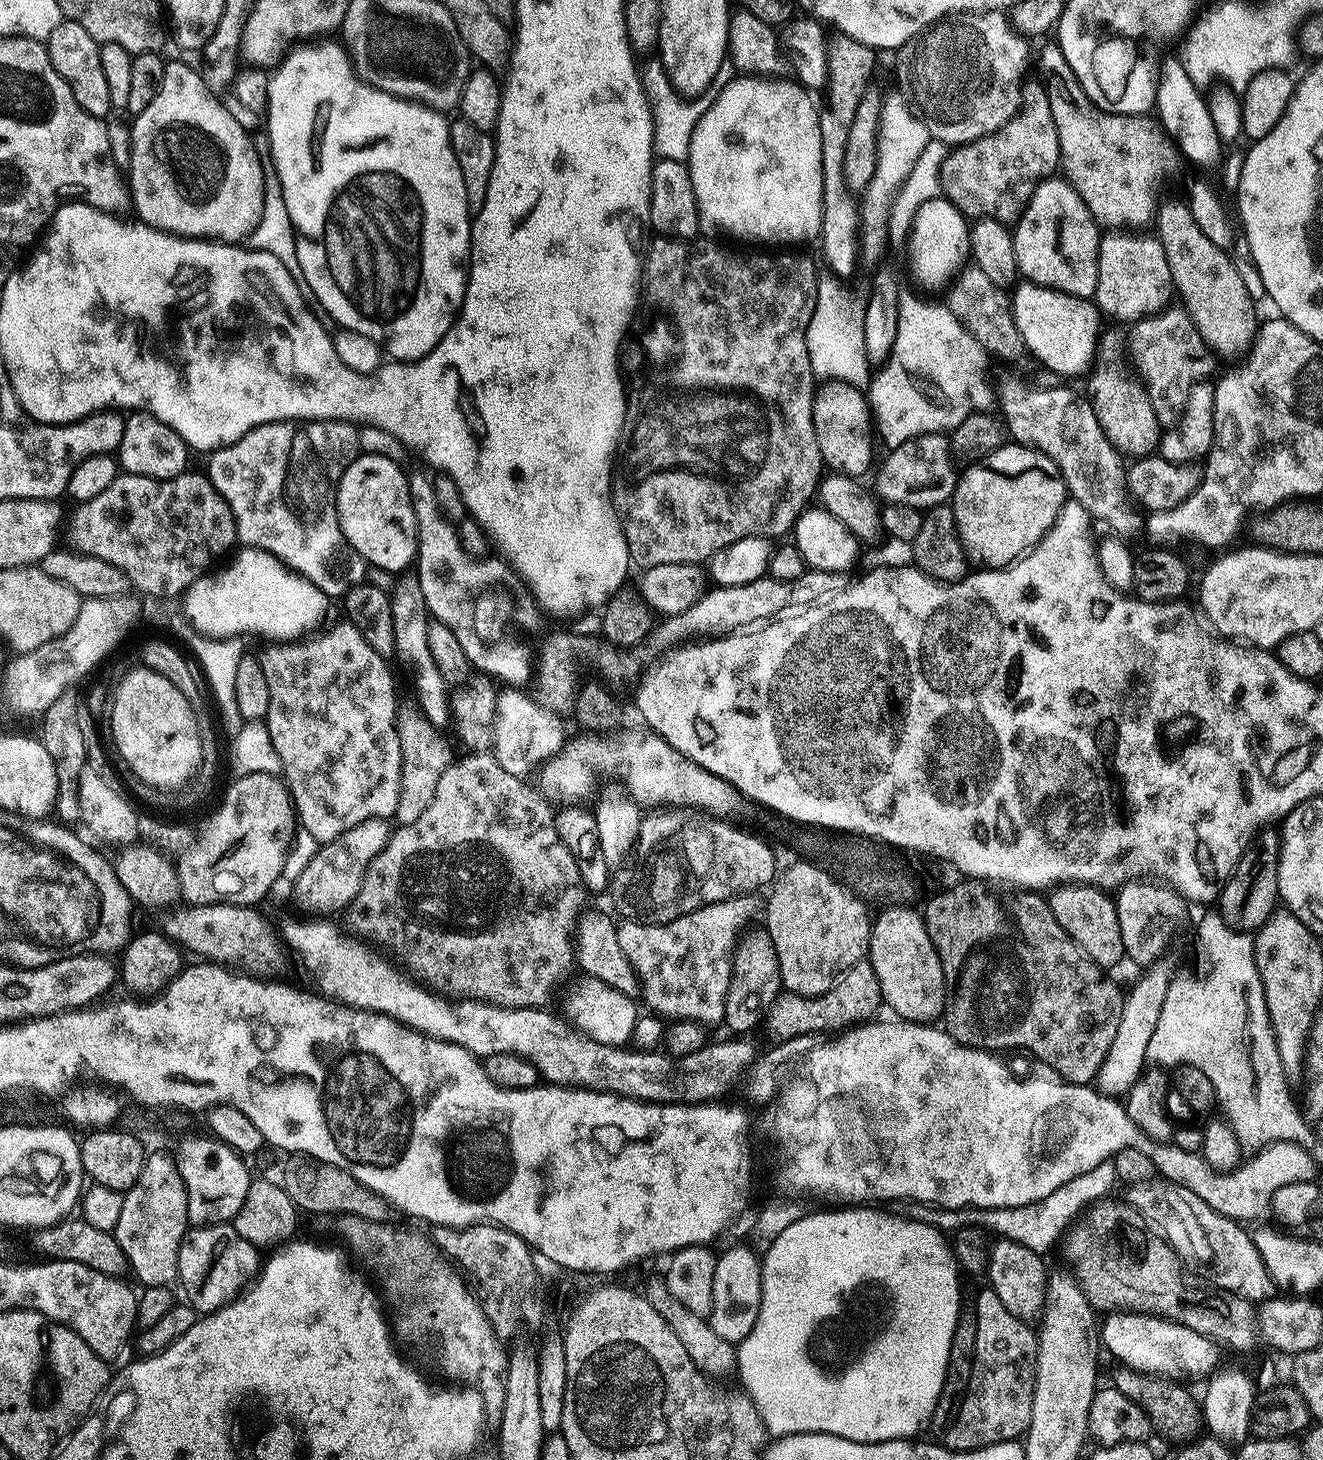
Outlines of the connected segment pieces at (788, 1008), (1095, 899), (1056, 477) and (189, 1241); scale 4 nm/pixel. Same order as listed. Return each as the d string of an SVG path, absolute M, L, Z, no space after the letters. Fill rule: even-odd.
M867 958L859 960L854 967L848 969L843 976L837 979L821 996L809 994L782 994L772 1004L766 1017L767 1027L777 1032L777 1037L787 1038L802 1034L821 1034L830 1028L843 1029L853 1022L864 1022L876 1007L881 1007L880 979L874 972L874 966ZM851 1020L856 1020L852 1021ZM843 1024L848 1024L844 1025Z
M1063 882L1047 893L1046 899L1058 926L1074 941L1095 964L1112 970L1119 960L1125 959L1122 946L1122 926L1118 926L1116 901L1105 889L1083 882Z
M1019 442L1004 444L990 455L979 457L969 464L972 465L965 472L963 469L959 473L956 490L950 501L951 510L955 513L961 530L961 539L967 551L984 563L981 565L988 568L1006 568L1035 548L1036 543L1048 533L1050 526L1054 526L1064 501L1070 496L1064 473L1061 472L1060 465L1045 452Z
M228 1222L189 1227L178 1250L178 1284L184 1287L183 1299L198 1314L216 1312L235 1300L261 1268L262 1256L256 1245L246 1242Z

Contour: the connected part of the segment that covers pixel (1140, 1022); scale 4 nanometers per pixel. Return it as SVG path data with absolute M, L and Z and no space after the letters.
M1166 959L1152 961L1141 971L1144 973L1137 978L1136 985L1127 989L1118 1034L1114 1034L1114 1042L1110 1042L1110 1050L1100 1067L1098 1087L1105 1096L1123 1097L1146 1067L1150 1038L1154 1038L1154 1026L1158 1026L1158 1014L1162 1014L1166 1002L1166 990L1170 990L1170 982L1178 968L1174 961Z

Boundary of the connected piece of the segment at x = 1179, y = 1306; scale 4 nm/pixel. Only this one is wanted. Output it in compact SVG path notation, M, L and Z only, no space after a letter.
M1108 1198L1091 1207L1087 1216L1087 1220L1081 1219L1067 1233L1066 1239L1068 1238L1068 1256L1072 1259L1073 1264L1071 1267L1079 1278L1081 1288L1093 1309L1151 1312L1153 1315L1162 1315L1170 1320L1176 1320L1184 1326L1190 1327L1195 1333L1210 1337L1217 1343L1223 1340L1224 1320L1220 1320L1220 1316L1212 1316L1212 1312L1208 1312L1208 1308L1196 1308L1196 1304L1192 1304L1192 1300L1188 1300L1188 1296L1194 1290L1184 1284L1182 1278L1184 1270L1180 1257L1176 1255L1176 1251L1169 1246L1163 1236L1146 1227L1145 1221L1137 1216L1133 1208L1124 1202L1115 1204L1112 1198Z

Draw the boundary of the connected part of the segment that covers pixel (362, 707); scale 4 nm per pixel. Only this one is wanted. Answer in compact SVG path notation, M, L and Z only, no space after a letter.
M351 622L336 624L329 632L316 636L313 640L296 638L291 642L272 642L269 648L258 652L262 666L262 674L266 674L266 686L270 686L270 706L266 717L266 734L272 743L272 751L280 760L283 779L291 792L295 807L295 815L303 831L311 834L318 842L327 842L338 838L346 830L358 826L367 820L383 820L396 815L398 806L400 779L402 778L402 746L399 745L399 730L397 728L398 713L396 714L396 680L388 669L389 661L366 642L358 626Z

